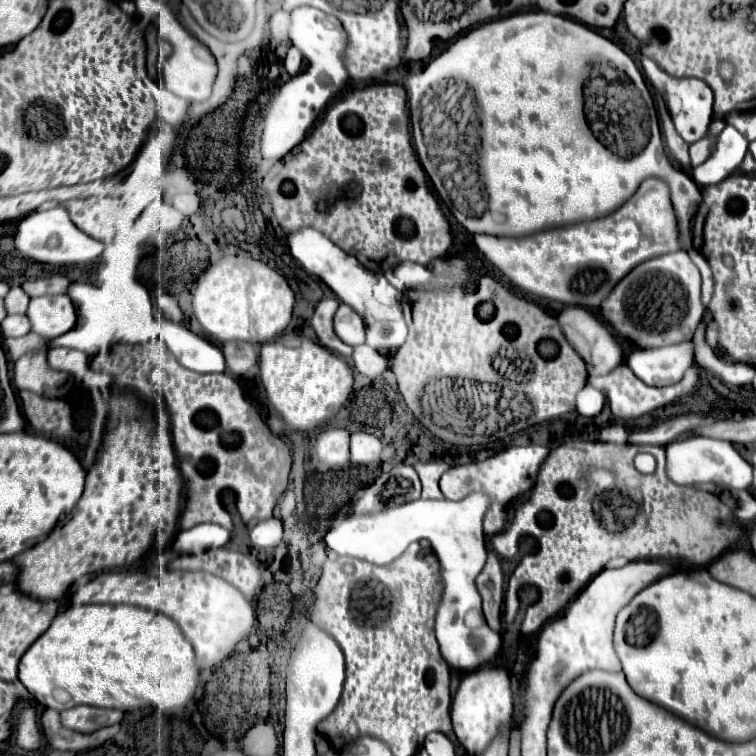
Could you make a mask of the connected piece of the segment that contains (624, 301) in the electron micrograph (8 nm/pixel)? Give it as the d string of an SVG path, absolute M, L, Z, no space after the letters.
M687 251L667 253L637 265L601 303L601 315L613 325L613 329L641 349L691 341L703 319L703 311L701 275Z

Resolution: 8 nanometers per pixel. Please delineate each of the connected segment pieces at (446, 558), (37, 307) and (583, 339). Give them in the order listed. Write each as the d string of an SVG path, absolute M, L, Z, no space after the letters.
M471 493L461 501L447 501L447 499L413 501L413 533L421 533L421 539L431 541L433 551L441 563L441 575L445 583L443 601L437 609L437 619L435 619L437 641L443 659L453 669L459 671L473 671L493 661L503 645L501 635L489 629L489 625L483 619L481 595L477 593L475 587L475 579L481 573L487 559L481 521L489 505L491 501L483 493Z
M69 295L33 297L27 309L27 317L33 327L31 331L49 341L61 337L77 323L77 311Z
M565 307L557 321L569 345L587 363L589 375L605 375L623 361L619 343L587 309Z

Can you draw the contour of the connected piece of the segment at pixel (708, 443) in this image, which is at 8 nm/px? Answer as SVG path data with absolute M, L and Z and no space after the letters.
M687 437L683 441L673 441L667 445L667 477L683 487L697 483L715 483L749 489L753 483L753 467L727 441L709 437Z

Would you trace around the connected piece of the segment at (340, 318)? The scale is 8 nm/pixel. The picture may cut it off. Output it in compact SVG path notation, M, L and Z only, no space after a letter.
M341 303L335 313L335 333L341 337L343 343L351 347L365 343L363 319L345 303Z

